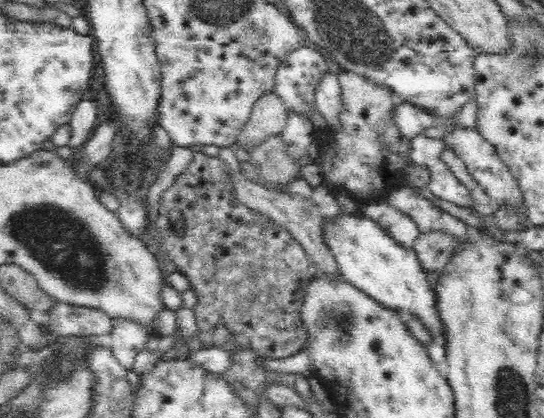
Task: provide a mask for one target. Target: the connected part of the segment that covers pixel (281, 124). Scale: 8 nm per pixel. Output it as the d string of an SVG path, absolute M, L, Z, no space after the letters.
M274 89L263 92L254 101L250 122L244 126L238 146L246 148L251 143L262 142L262 139L271 134L284 133L289 120L288 113L284 99Z

